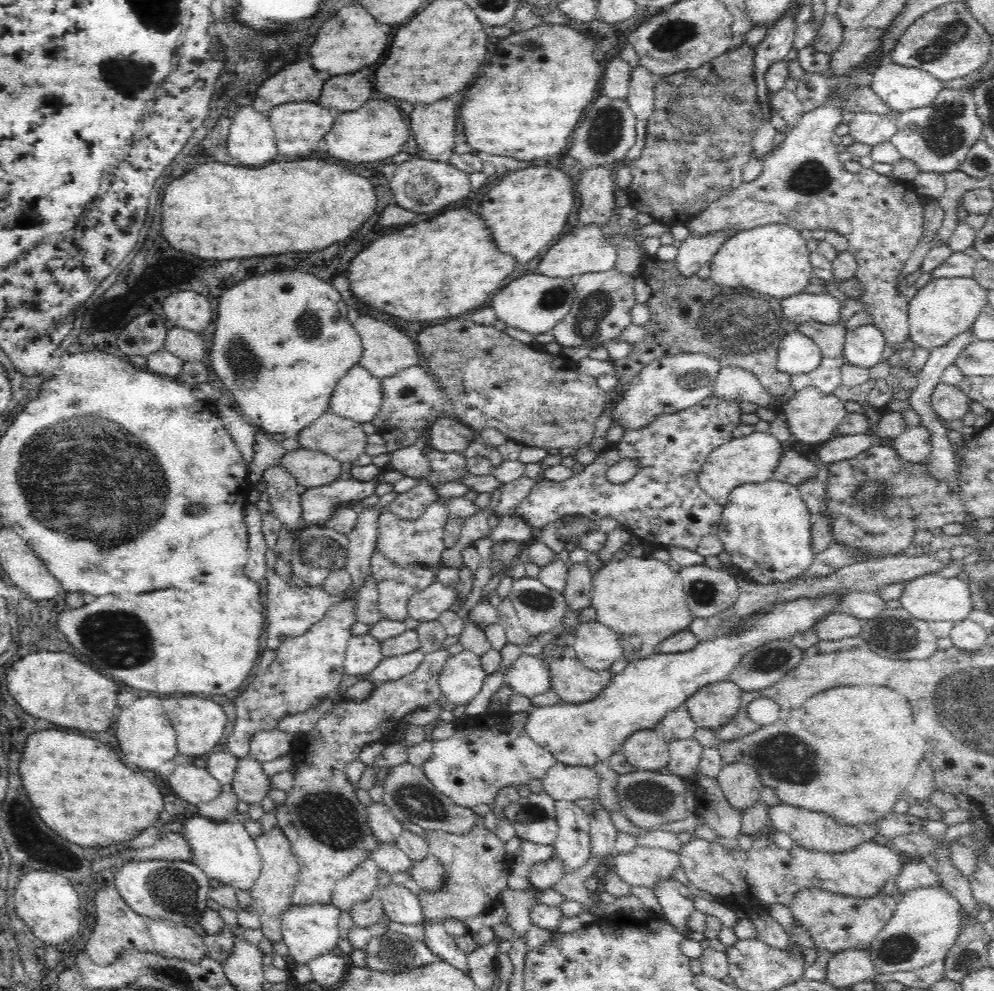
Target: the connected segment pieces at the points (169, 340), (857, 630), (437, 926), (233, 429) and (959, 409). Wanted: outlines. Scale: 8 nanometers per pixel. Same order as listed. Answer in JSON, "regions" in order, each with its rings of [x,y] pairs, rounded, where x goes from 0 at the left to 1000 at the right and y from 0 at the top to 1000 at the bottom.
{"regions":[[[[173,330],[168,335],[164,351],[185,364],[201,364],[209,353],[200,335],[181,330]]],[[[837,618],[833,622],[825,625],[819,632],[824,646],[836,647],[847,646],[863,642],[867,638],[867,626],[851,620]]],[[[431,929],[427,940],[429,942],[428,953],[436,963],[442,966],[442,969],[451,971],[458,977],[472,983],[470,965],[459,956],[459,952],[449,940],[445,930]]],[[[219,404],[216,414],[227,434],[233,439],[245,465],[249,469],[254,468],[254,464],[256,464],[256,439],[262,434],[256,429],[252,429],[248,423],[242,417],[237,417],[237,414],[226,404]]],[[[944,386],[938,398],[938,411],[948,424],[968,424],[976,415],[975,400],[968,396],[964,388]]]]}

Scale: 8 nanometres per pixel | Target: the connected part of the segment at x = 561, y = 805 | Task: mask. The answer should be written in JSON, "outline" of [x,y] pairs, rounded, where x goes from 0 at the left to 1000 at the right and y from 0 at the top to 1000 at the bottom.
{"outline":[[[560,807],[558,814],[561,844],[555,854],[567,880],[577,880],[595,865],[595,823],[572,807]]]}

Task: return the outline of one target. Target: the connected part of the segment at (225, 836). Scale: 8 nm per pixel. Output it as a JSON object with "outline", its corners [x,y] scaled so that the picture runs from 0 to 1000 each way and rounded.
{"outline":[[[201,822],[188,826],[182,842],[190,850],[192,871],[200,874],[209,886],[236,897],[253,898],[263,879],[263,864],[257,847],[251,844],[245,831],[240,828],[218,828]]]}

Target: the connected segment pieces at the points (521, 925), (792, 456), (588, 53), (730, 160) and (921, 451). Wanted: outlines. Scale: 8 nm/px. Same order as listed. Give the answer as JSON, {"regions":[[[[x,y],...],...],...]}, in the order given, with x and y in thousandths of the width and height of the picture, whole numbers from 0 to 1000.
{"regions":[[[[509,895],[505,898],[502,909],[509,915],[509,929],[517,937],[517,946],[529,945],[536,930],[533,924],[533,917],[543,911],[539,905],[542,898],[531,896],[529,898],[517,898]]],[[[796,453],[787,457],[785,468],[779,474],[777,483],[803,490],[807,486],[813,486],[813,483],[821,482],[824,474],[824,468],[820,468],[811,460]]],[[[548,24],[529,32],[519,30],[513,38],[507,38],[493,65],[487,67],[485,79],[477,83],[465,101],[463,119],[467,123],[470,145],[481,153],[505,155],[521,161],[539,161],[567,153],[577,129],[581,127],[584,115],[598,99],[607,75],[604,63],[596,57],[599,44],[567,24]]],[[[748,42],[745,45],[735,48],[728,55],[716,59],[711,65],[704,67],[704,69],[700,69],[700,71],[691,70],[676,76],[663,75],[658,77],[658,84],[660,84],[658,112],[656,112],[655,119],[652,121],[649,149],[640,161],[630,163],[637,178],[634,188],[630,190],[630,196],[633,199],[633,206],[643,214],[649,214],[656,218],[662,225],[667,225],[674,229],[682,226],[689,226],[701,216],[704,216],[709,210],[712,210],[712,207],[716,206],[716,203],[736,194],[746,186],[746,170],[759,159],[758,140],[761,136],[761,131],[764,131],[764,129],[769,126],[768,113],[762,101],[762,90],[760,89],[760,79],[758,76],[761,47],[762,46],[753,45],[753,43]]],[[[930,429],[912,430],[912,433],[897,444],[897,449],[906,464],[911,466],[932,465],[937,456],[936,435]]]]}

